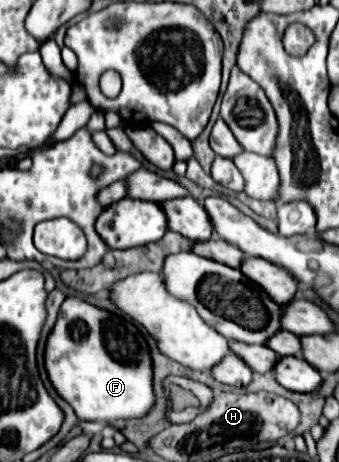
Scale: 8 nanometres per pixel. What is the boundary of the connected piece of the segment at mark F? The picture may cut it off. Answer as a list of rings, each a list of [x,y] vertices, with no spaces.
[[[75,296],[65,298],[57,322],[47,336],[45,370],[57,394],[75,410],[79,420],[113,422],[113,420],[141,418],[149,412],[149,408],[155,402],[153,386],[151,386],[153,374],[151,374],[149,348],[143,336],[139,334],[139,330],[121,316],[109,314],[107,310],[91,306],[89,302]]]

